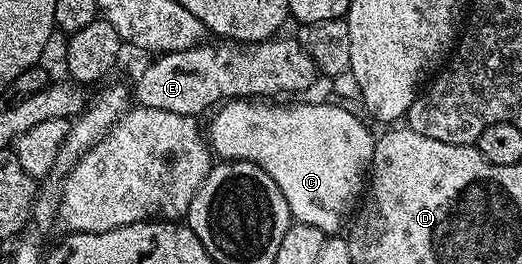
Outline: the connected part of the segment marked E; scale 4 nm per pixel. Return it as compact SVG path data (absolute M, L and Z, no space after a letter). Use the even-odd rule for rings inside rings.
M293 36L250 43L243 47L238 43L218 43L213 49L210 43L203 43L184 51L172 51L155 56L154 61L132 85L132 97L141 108L156 111L172 111L172 115L198 117L205 109L213 110L227 101L239 99L268 99L276 93L302 93L314 77L319 76L312 55Z

